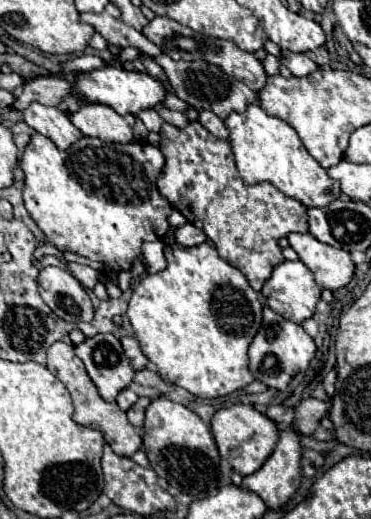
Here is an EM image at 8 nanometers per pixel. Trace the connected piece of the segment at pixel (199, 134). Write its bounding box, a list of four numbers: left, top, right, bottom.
[158,122,308,292]

